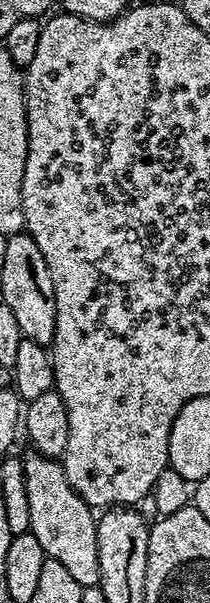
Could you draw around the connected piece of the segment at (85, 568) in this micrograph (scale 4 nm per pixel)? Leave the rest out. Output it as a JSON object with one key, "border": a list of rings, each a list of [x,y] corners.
{"border":[[[38,452],[23,458],[25,488],[28,492],[29,532],[36,537],[47,558],[59,561],[84,587],[99,584],[99,547],[96,541],[97,520],[93,510],[71,487],[67,473],[59,460]]]}

